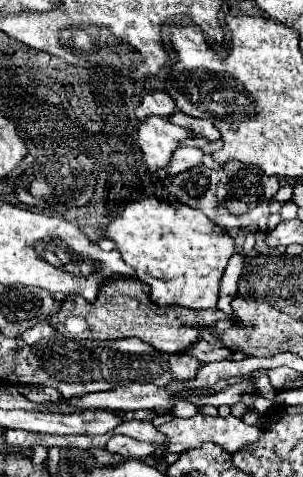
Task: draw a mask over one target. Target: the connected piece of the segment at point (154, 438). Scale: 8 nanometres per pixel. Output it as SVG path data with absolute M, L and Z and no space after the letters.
M123 421L123 425L117 425L113 429L113 433L119 435L127 435L139 441L149 441L153 445L167 445L167 439L163 437L163 433L159 433L155 429L153 423L141 423L141 421Z

